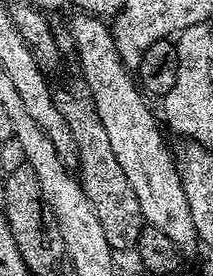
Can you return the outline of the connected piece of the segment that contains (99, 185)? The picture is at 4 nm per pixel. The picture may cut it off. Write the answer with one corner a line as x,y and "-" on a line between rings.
78,84
68,87
67,90
55,89
53,96
60,116
64,116
72,132
72,140
76,144
78,153
76,177
81,182
101,227
104,228
104,236
108,238
110,249
115,252
133,251
138,245
144,225
140,200
136,200
136,192
132,192
132,184
128,184
128,176
124,176
124,168
120,168
120,160
116,160
116,152
112,152
108,132
101,124
90,91
85,85

